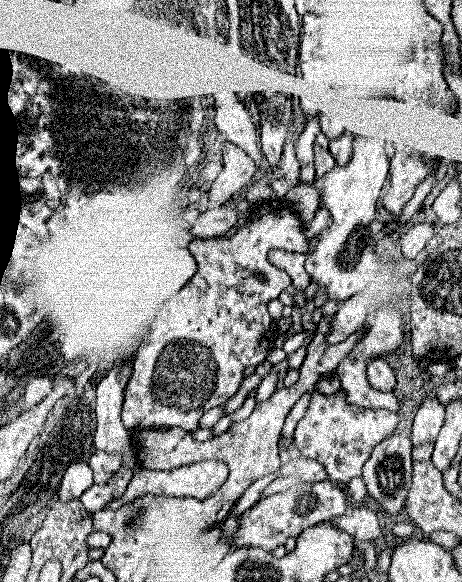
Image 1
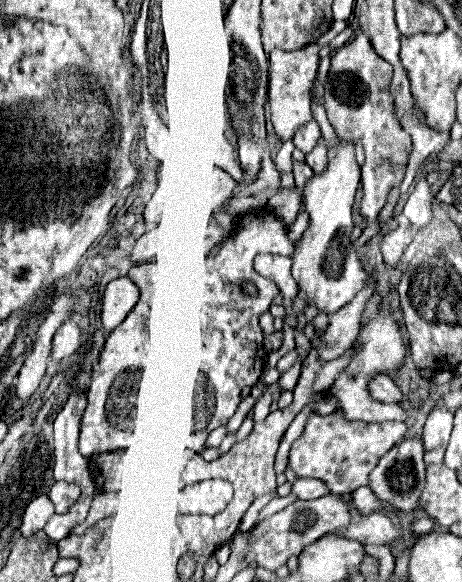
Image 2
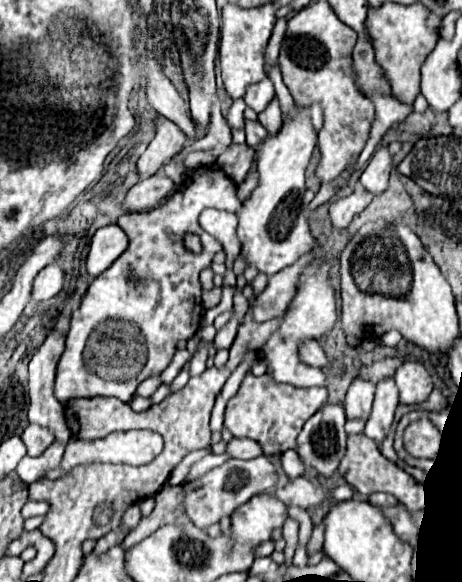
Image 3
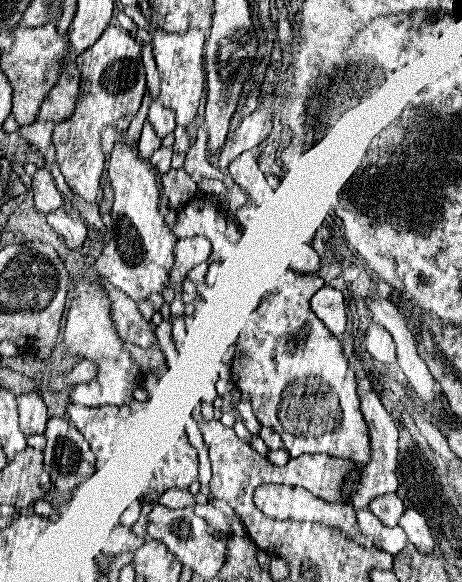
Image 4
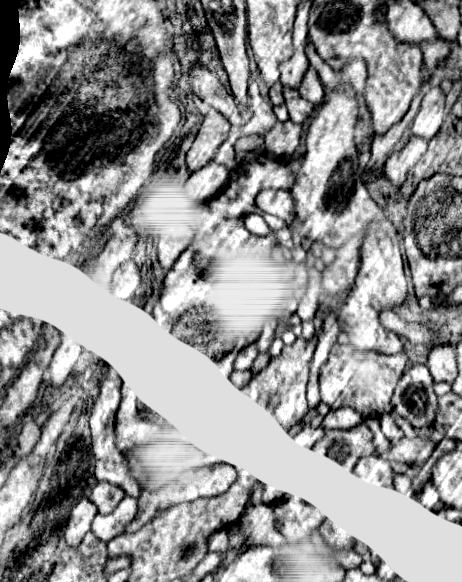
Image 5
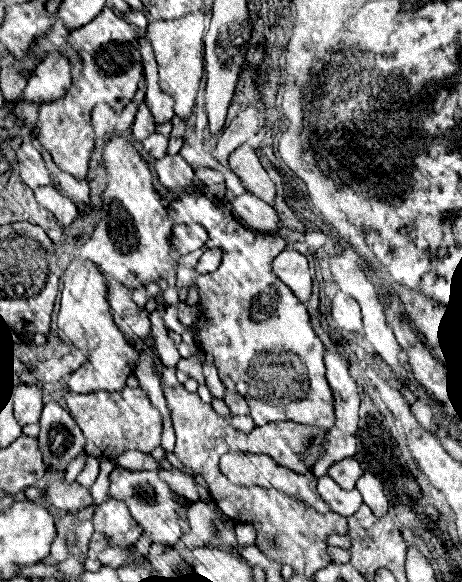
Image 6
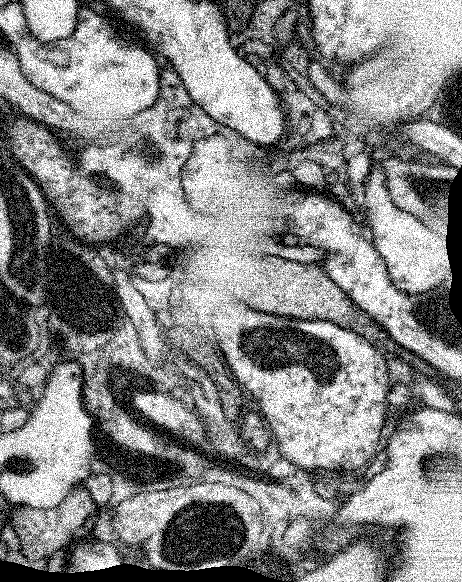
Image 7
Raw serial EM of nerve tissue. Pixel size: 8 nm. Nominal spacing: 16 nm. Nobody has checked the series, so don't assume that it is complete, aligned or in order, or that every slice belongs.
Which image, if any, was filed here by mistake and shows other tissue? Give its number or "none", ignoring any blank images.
7

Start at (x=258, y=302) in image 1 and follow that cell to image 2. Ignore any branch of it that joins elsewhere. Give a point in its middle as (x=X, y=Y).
(x=214, y=348)

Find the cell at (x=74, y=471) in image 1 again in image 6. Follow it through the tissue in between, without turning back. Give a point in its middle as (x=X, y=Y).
(x=371, y=492)

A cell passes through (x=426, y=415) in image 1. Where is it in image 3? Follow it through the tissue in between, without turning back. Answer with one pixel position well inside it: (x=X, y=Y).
(x=358, y=403)

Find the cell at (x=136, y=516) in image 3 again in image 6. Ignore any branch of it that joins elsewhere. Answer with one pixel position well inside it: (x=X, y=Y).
(x=246, y=535)

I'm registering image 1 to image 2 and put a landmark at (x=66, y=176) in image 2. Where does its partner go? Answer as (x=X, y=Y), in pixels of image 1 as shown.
(x=133, y=149)

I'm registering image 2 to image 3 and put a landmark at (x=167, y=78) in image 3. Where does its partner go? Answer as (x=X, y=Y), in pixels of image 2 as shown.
(x=164, y=126)

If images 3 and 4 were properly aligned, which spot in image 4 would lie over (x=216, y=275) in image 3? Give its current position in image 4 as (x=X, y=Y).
(x=191, y=304)

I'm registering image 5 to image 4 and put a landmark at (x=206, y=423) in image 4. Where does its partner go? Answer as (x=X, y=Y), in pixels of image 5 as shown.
(x=309, y=339)

